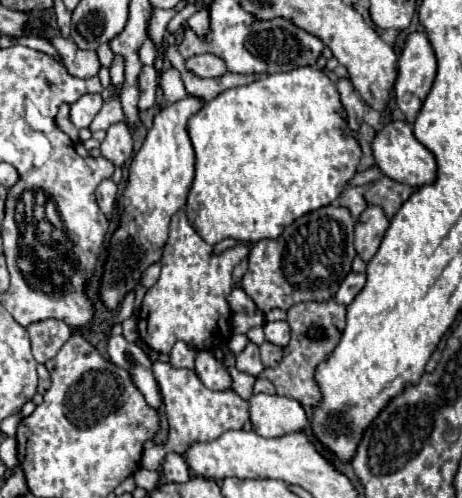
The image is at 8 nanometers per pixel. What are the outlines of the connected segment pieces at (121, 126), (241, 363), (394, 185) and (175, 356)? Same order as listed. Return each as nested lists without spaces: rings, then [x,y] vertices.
[[[118,122],[108,128],[108,134],[100,144],[100,152],[114,166],[124,166],[126,160],[132,158],[132,146],[134,142],[132,142],[130,128],[124,122]]]
[[[248,342],[248,346],[240,354],[236,354],[236,370],[252,376],[258,376],[264,370],[260,360],[260,350],[254,342]]]
[[[382,176],[378,182],[374,182],[374,184],[366,190],[364,198],[366,198],[368,204],[380,206],[380,208],[386,212],[388,220],[390,220],[390,218],[394,218],[394,214],[400,210],[400,206],[402,206],[414,192],[416,192],[416,188],[404,186],[404,184],[400,184],[400,182],[390,180],[388,176]]]
[[[176,342],[172,352],[170,352],[170,364],[174,364],[176,368],[190,368],[190,370],[194,370],[196,354],[198,354],[198,350],[194,346],[190,346],[188,342]]]

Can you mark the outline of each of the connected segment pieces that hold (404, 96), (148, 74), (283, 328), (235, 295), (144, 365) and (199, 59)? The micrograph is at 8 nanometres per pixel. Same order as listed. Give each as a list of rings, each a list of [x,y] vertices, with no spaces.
[[[412,32],[398,58],[396,104],[408,122],[414,122],[436,76],[436,56],[424,32]]]
[[[144,66],[142,76],[138,80],[140,86],[140,100],[138,108],[144,112],[156,104],[156,90],[158,90],[158,72],[154,66]]]
[[[268,322],[264,324],[266,340],[276,346],[286,346],[290,342],[290,326],[286,322]]]
[[[238,286],[232,288],[232,292],[226,296],[226,300],[228,300],[232,312],[244,312],[244,314],[256,314],[256,312],[258,312],[256,304],[254,304],[254,302],[244,294],[244,290],[238,288]]]
[[[122,334],[108,338],[108,356],[120,368],[126,368],[134,376],[134,384],[146,396],[146,402],[154,408],[160,406],[160,392],[152,374],[152,362],[136,342],[128,342]]]
[[[200,54],[186,60],[186,68],[198,78],[214,78],[226,72],[226,64],[214,54]]]

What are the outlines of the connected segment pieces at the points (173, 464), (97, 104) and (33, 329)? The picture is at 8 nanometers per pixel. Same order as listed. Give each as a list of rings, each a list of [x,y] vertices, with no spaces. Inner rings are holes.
[[[176,452],[166,454],[164,464],[162,464],[162,474],[168,482],[186,482],[190,478],[190,470],[188,470],[186,460]]]
[[[84,94],[70,108],[70,118],[76,128],[88,128],[94,116],[100,112],[104,100],[100,94]]]
[[[40,320],[27,327],[32,340],[32,354],[36,362],[44,364],[58,354],[64,342],[72,336],[72,328],[62,320]]]

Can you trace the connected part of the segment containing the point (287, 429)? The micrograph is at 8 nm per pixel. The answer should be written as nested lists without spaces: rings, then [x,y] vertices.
[[[254,394],[248,404],[254,432],[264,438],[302,432],[310,424],[302,404],[286,396]]]

